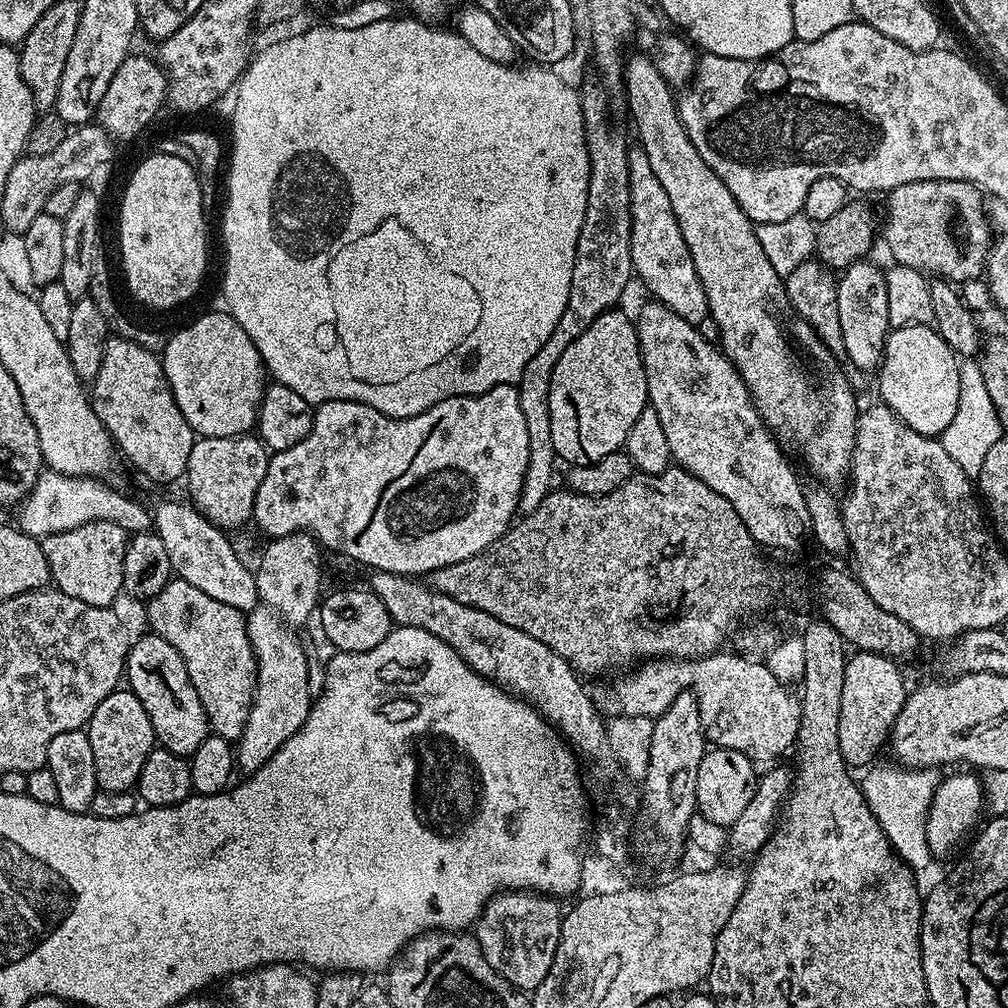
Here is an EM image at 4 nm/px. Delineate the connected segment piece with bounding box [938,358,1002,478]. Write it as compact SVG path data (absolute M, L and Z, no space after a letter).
M968 358L960 365L960 389L958 390L958 406L954 418L938 436L940 445L962 466L962 470L973 478L979 477L982 462L986 462L986 453L990 446L998 442L1002 435L1000 419L990 402L990 394L986 390L986 382L982 378L982 370L975 359Z

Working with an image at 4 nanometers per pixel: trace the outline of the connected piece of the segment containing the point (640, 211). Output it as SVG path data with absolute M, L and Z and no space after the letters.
M636 146L629 151L628 169L630 170L630 198L632 199L633 273L655 295L653 297L659 303L674 310L679 317L698 326L702 318L708 316L708 303L698 278L698 270L694 266L694 258L690 258L686 238L682 238L682 229L678 227L678 218L674 218L674 209L670 206L670 198L666 195L666 190L662 190L662 182L658 182L658 174L654 174L654 170L650 170L650 158L646 158L643 148Z

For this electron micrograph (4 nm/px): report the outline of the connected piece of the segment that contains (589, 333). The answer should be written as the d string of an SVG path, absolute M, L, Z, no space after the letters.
M609 310L598 314L598 318L594 318L594 322L590 322L590 326L586 326L586 330L582 330L582 334L578 334L578 338L574 338L574 342L570 342L570 346L566 346L566 351L563 352L562 358L558 358L558 366L554 366L554 374L550 378L550 438L554 442L554 450L557 457L563 463L565 460L565 465L593 464L598 462L598 458L606 458L606 454L614 454L621 451L626 442L626 434L630 434L630 426L634 426L634 422L638 419L638 414L642 414L642 410L649 407L646 370L642 362L636 326L631 315L627 316L626 313L620 311Z

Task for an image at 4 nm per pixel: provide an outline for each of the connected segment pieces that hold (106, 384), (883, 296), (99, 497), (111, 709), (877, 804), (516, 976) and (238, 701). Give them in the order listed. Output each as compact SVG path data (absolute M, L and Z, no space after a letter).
M113 335L102 354L102 366L98 368L95 380L90 384L92 408L98 418L112 435L113 441L124 456L144 476L152 480L176 480L185 475L190 462L190 450L197 442L197 435L178 410L174 394L168 385L164 365L157 353L144 349L138 342L128 340L120 335Z
M857 262L843 269L836 285L838 322L842 326L844 356L852 359L856 363L855 367L860 370L875 369L880 364L884 342L890 331L885 273L868 263Z
M51 470L41 471L34 486L19 505L20 531L43 538L51 536L54 532L72 530L94 520L114 522L129 534L153 531L153 513L149 509L147 512L138 501L123 496L118 489L104 483L108 482L91 476L67 476Z
M130 690L112 692L102 698L102 702L98 702L94 714L88 719L86 731L90 738L90 750L94 750L97 789L122 792L135 789L142 774L142 766L146 766L146 758L156 744L156 735L142 702L138 702L138 698Z
M876 768L867 769L868 777L862 780L864 797L870 810L888 838L892 849L901 860L911 861L911 856L929 855L926 842L926 824L928 822L928 807L940 785L941 777L931 768Z
M505 890L492 897L474 925L476 941L486 954L486 962L525 994L535 992L554 962L560 941L562 908L553 897L527 890Z
M179 578L168 581L157 596L147 601L148 624L153 633L170 642L178 654L182 654L182 662L186 662L186 674L190 674L190 682L194 682L194 690L198 690L198 698L202 698L202 710L206 710L208 727L213 733L230 742L239 741L248 725L248 715L252 709L252 695L256 689L256 655L248 637L248 621L245 613L234 606L214 601L202 590L196 589Z

